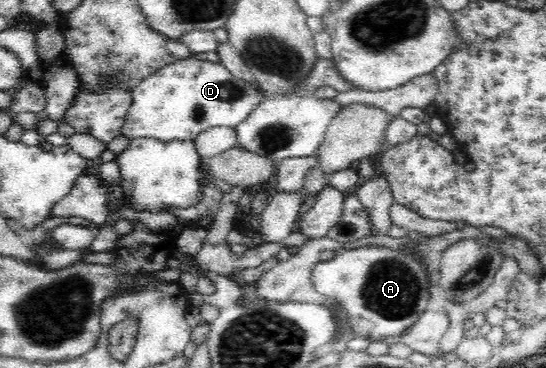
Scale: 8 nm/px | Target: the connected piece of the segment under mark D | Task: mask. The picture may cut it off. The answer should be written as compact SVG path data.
M194 55L162 67L162 70L156 71L154 75L146 77L142 83L138 83L138 87L130 94L133 102L126 113L121 135L128 139L151 137L167 142L172 140L192 141L198 137L199 133L212 127L235 128L268 97L279 97L278 95L268 95L259 84L236 78L222 63L200 61Z

